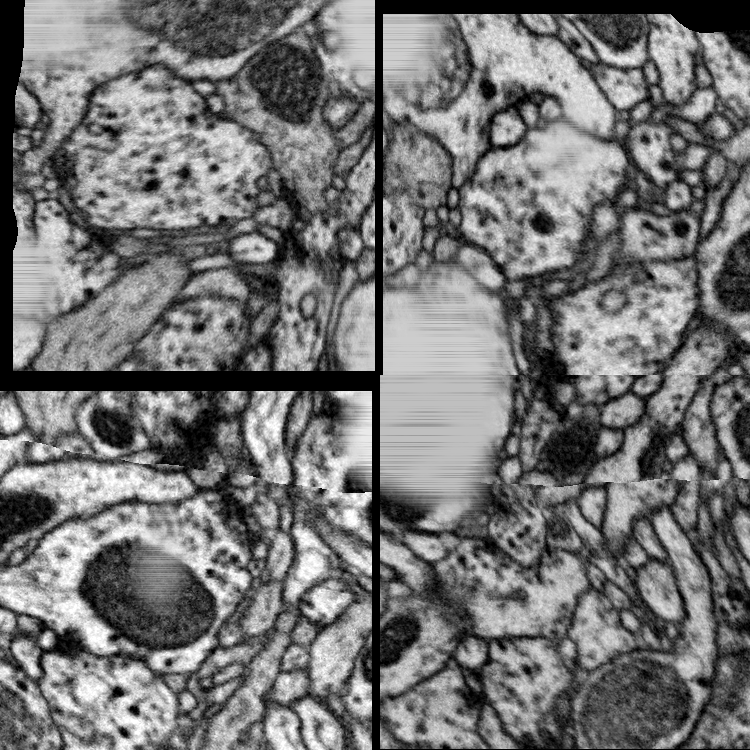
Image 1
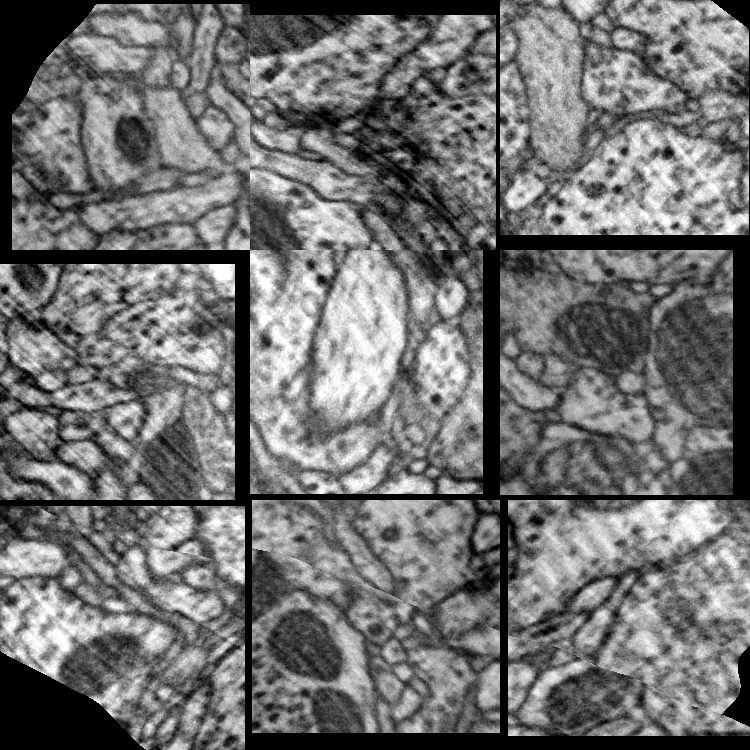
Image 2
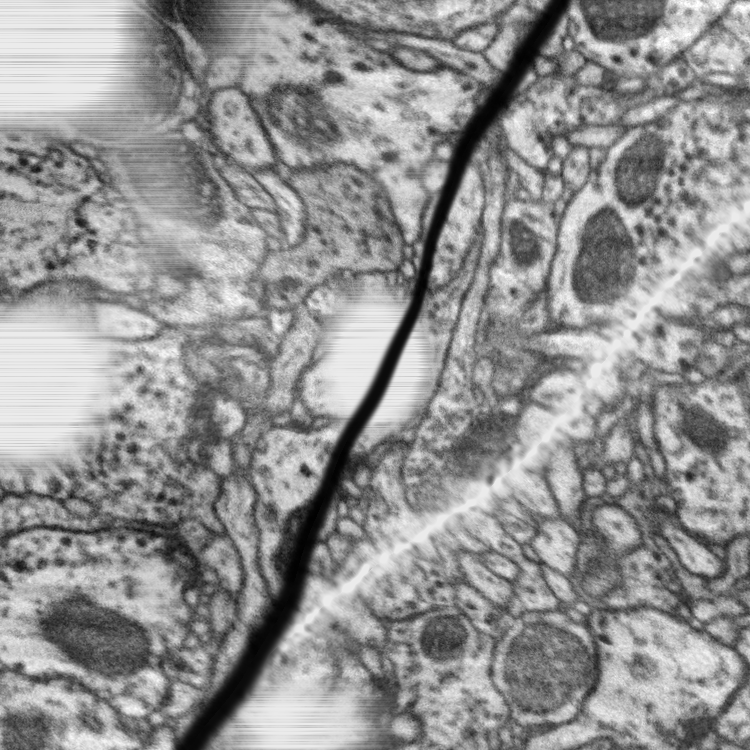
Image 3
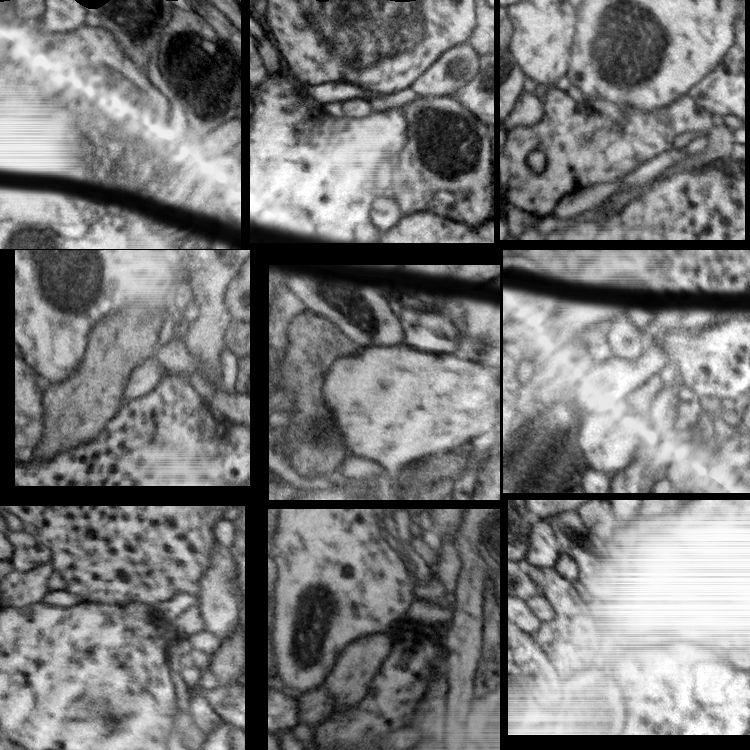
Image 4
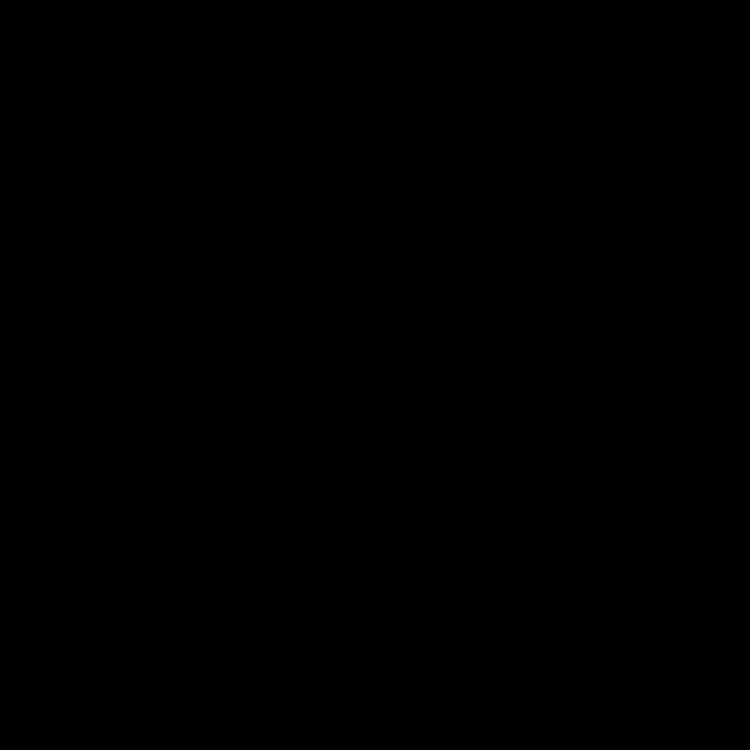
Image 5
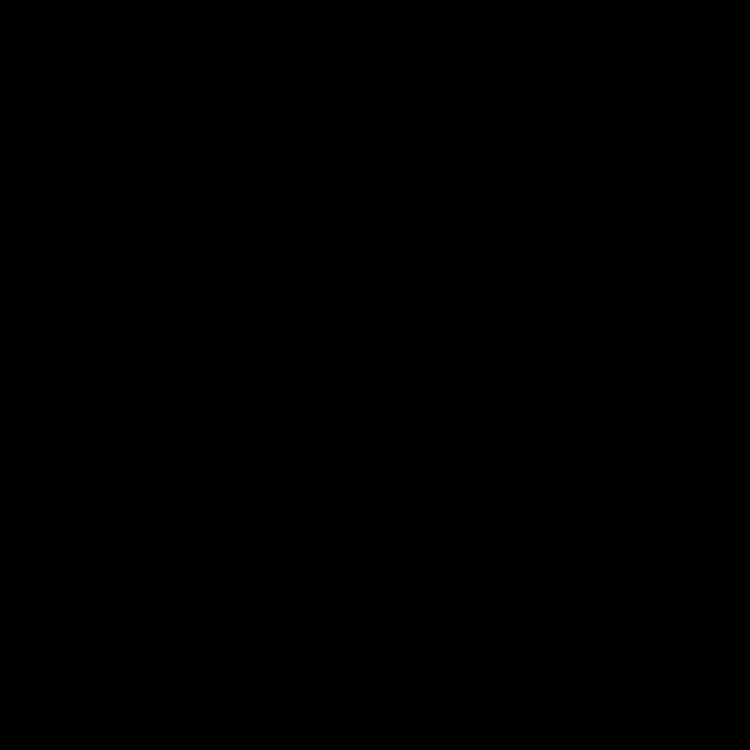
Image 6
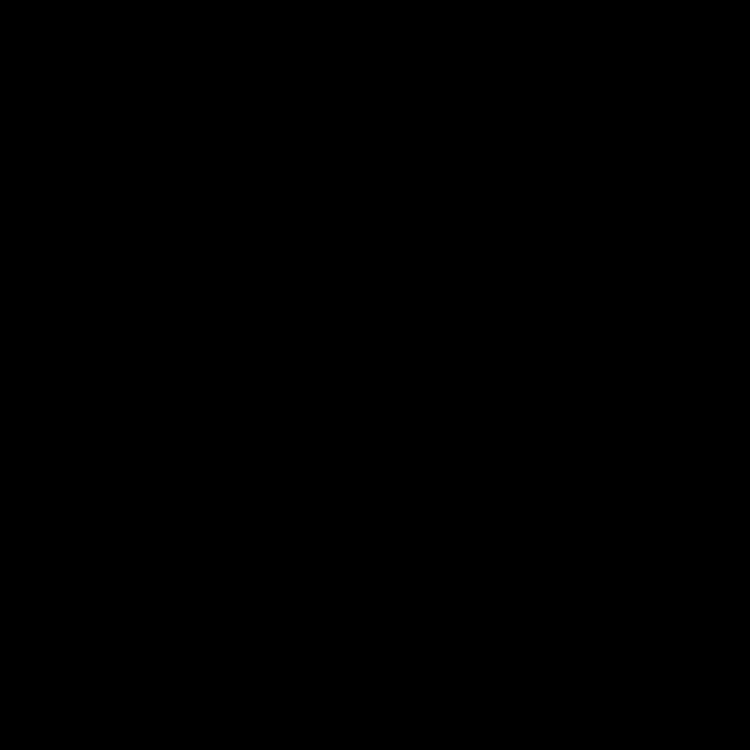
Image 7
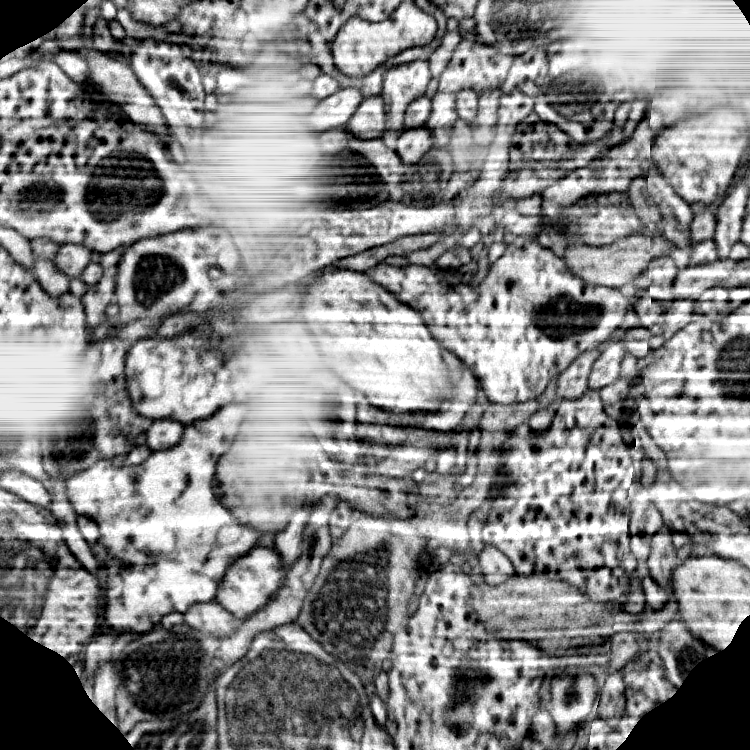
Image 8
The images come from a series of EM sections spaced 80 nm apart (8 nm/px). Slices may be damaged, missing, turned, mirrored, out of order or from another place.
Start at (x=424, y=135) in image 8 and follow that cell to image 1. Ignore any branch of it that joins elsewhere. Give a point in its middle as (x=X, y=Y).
(x=592, y=504)

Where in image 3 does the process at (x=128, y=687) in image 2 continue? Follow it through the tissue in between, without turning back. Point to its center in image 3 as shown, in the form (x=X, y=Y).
(x=724, y=476)

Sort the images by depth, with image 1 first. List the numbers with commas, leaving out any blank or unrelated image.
1, 2, 3, 8, 4

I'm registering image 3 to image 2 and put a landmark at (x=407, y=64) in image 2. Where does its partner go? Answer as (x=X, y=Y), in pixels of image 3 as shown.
(x=82, y=527)

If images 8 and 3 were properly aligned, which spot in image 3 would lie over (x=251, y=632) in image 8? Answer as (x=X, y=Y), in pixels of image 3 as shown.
(x=204, y=92)

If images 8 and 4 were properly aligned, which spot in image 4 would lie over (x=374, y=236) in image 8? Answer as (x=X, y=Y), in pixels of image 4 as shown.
(x=491, y=473)

